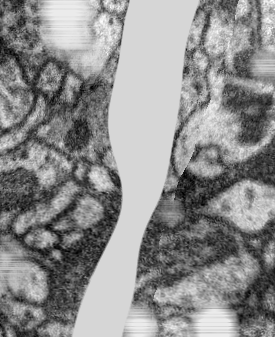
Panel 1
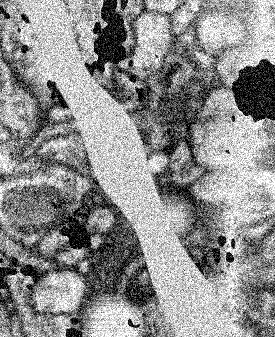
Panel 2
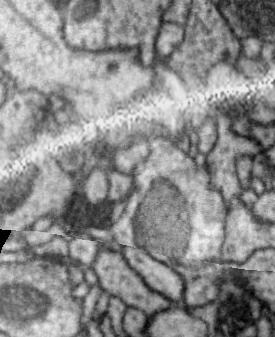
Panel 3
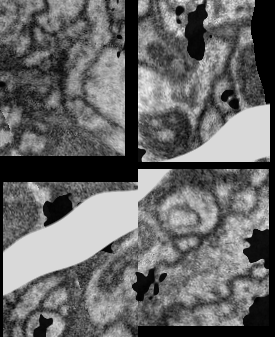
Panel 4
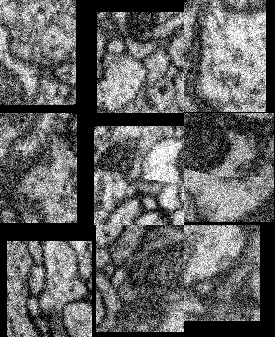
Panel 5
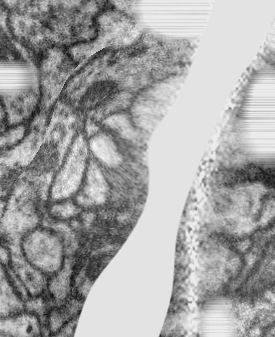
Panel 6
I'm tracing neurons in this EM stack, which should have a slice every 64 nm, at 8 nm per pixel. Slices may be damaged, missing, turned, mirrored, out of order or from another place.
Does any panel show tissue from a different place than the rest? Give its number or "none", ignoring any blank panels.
3

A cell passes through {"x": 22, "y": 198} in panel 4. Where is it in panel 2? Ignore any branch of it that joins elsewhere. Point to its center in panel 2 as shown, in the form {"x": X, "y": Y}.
{"x": 27, "y": 208}

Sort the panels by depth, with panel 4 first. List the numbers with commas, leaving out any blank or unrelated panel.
4, 2, 1, 6, 5

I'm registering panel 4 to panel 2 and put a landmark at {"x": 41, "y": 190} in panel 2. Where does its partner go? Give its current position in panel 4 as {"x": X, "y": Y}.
{"x": 9, "y": 188}

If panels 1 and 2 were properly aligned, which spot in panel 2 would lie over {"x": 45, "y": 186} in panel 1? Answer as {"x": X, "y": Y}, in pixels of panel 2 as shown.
{"x": 66, "y": 202}

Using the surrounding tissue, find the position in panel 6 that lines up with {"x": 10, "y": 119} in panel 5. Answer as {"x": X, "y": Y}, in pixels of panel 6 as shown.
{"x": 23, "y": 97}

